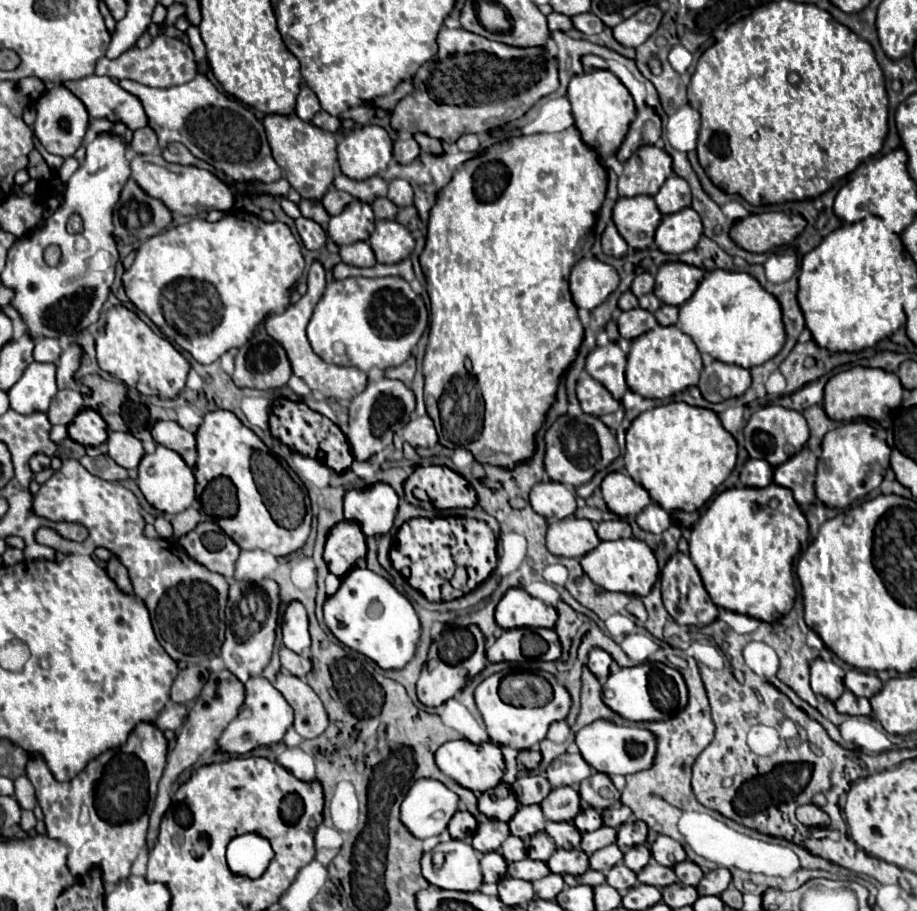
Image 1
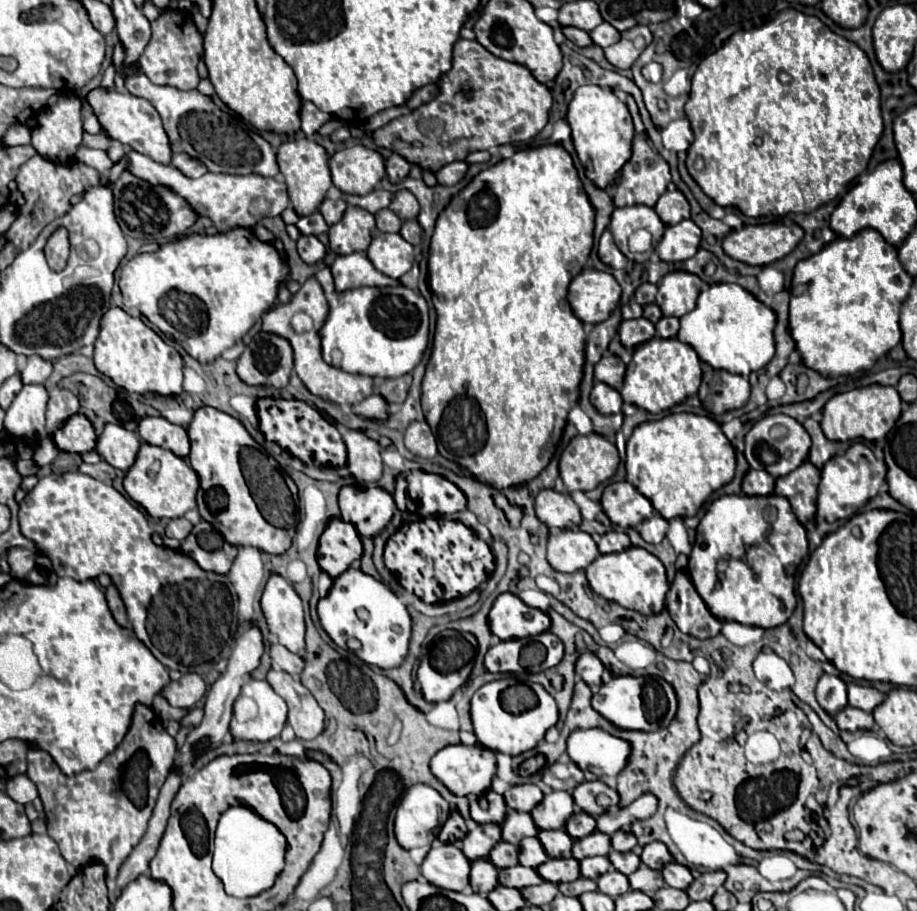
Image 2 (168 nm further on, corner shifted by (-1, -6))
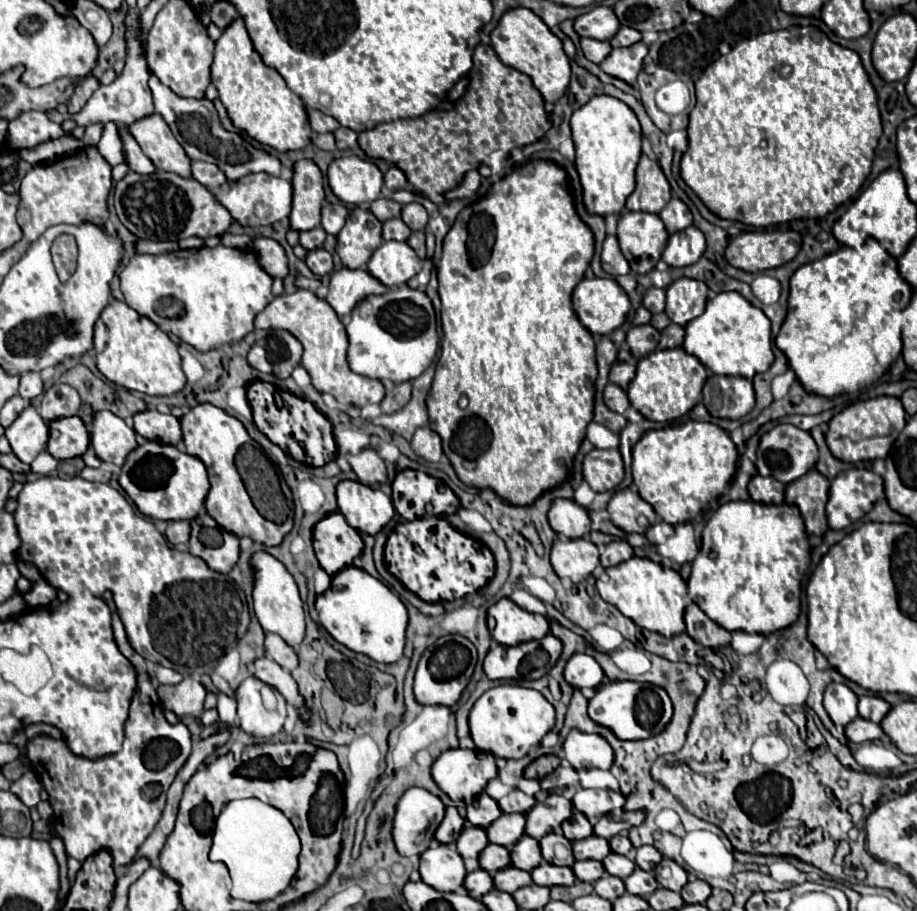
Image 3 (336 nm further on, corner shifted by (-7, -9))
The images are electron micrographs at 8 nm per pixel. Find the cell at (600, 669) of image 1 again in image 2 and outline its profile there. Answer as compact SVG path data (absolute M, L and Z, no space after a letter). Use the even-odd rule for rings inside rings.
M581 653L577 657L577 663L575 663L575 673L589 685L601 685L601 675L603 675L605 667L603 663L593 655L593 653Z

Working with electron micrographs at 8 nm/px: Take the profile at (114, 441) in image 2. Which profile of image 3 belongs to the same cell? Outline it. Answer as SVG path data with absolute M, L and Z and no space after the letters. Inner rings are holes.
M103 410L93 418L91 446L99 460L123 466L127 454L137 446L137 434L125 424L125 420L111 414L109 410Z

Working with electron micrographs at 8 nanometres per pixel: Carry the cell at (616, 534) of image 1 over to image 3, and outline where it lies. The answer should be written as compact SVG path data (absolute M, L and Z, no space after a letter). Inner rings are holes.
M617 540L617 542L611 542L603 548L601 552L601 566L615 566L619 562L625 562L633 556L633 548L625 542L625 540Z

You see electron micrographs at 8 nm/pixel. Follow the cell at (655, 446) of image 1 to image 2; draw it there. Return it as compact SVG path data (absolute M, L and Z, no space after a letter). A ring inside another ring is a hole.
M673 413L673 415L665 415L659 421L647 421L635 427L633 435L627 439L625 467L627 467L627 481L651 501L653 509L661 517L685 519L685 517L693 517L713 491L721 489L733 479L735 449L731 447L729 439L723 435L719 423L713 421L711 417L701 417L693 413Z

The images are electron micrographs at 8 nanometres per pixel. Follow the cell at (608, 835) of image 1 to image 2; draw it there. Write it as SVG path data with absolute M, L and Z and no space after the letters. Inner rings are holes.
M593 831L591 835L583 837L583 839L575 839L573 841L573 857L577 861L585 859L585 857L593 857L593 855L607 855L611 851L611 839L605 833Z

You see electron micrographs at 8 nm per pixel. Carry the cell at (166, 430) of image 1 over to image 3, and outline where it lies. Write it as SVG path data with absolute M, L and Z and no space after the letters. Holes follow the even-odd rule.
M145 410L135 414L135 432L145 440L159 440L163 444L179 446L183 442L181 422L173 414L161 414L157 410Z

